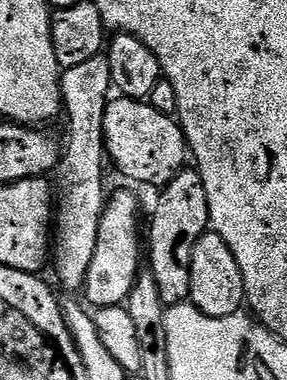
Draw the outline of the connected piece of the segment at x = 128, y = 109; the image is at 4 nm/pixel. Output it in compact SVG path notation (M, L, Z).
M125 98L111 99L104 114L105 155L109 163L115 164L124 175L138 184L158 184L165 186L176 173L182 171L188 164L188 145L182 125L173 116L160 114L146 100L128 100Z

